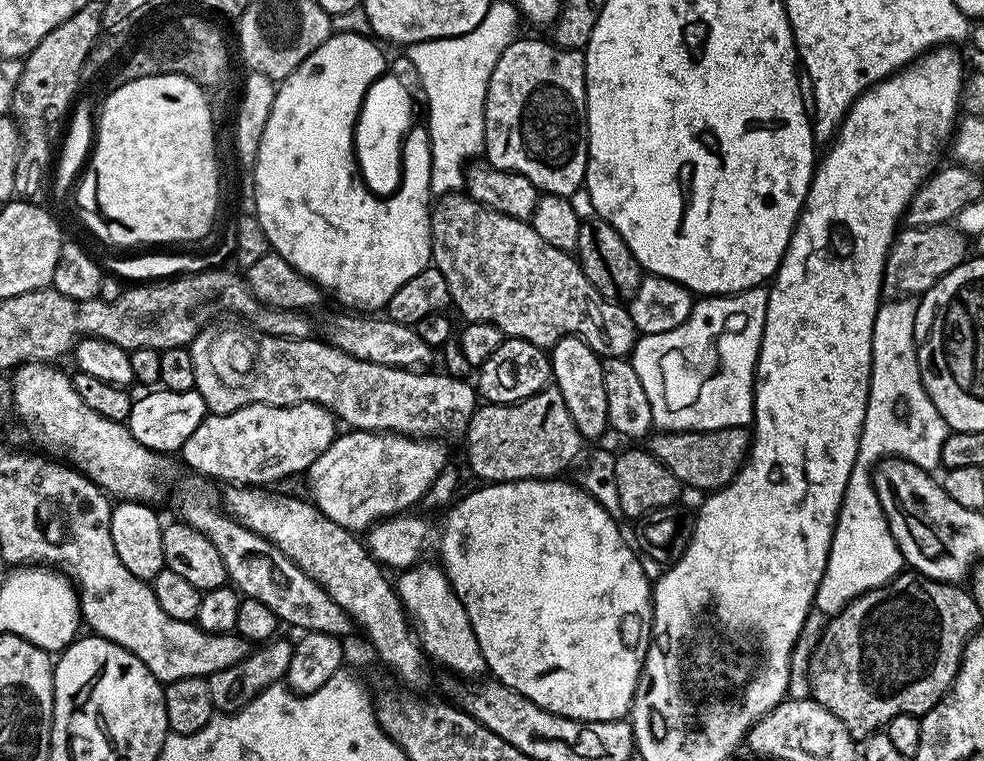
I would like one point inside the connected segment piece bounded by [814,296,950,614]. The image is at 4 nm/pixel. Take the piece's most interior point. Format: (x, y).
(901, 420)

